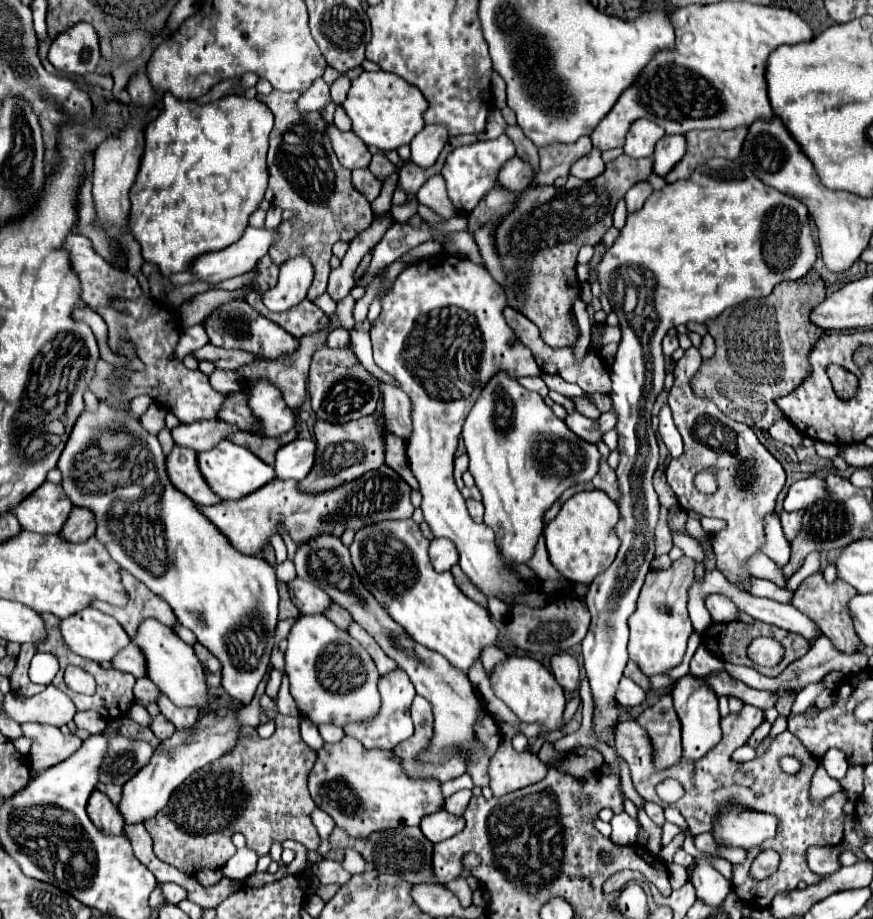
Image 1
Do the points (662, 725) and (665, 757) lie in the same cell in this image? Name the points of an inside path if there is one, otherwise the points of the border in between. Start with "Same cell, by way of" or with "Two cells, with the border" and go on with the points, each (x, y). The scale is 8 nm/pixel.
Same cell, by way of (653, 736)

